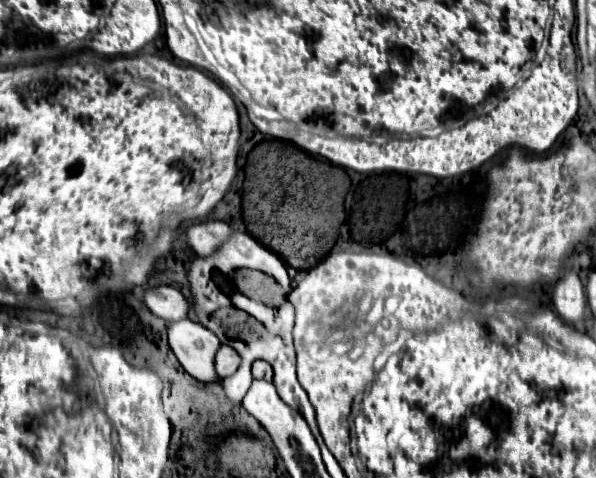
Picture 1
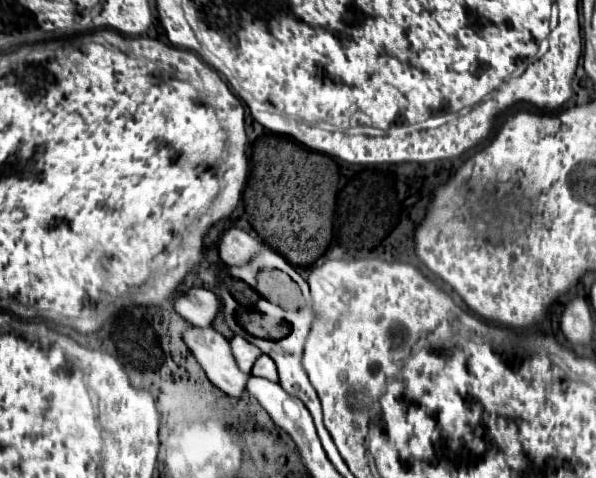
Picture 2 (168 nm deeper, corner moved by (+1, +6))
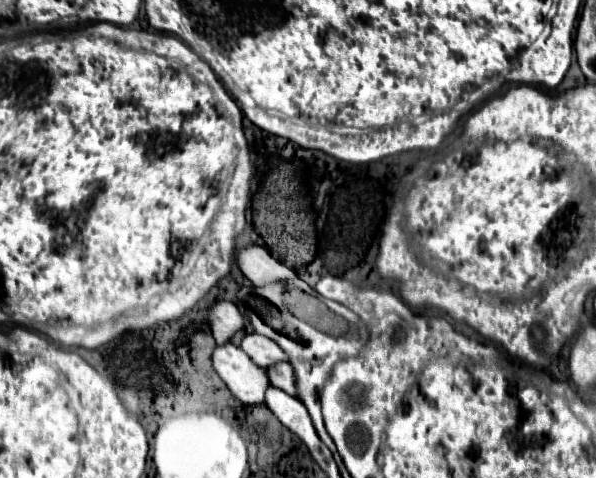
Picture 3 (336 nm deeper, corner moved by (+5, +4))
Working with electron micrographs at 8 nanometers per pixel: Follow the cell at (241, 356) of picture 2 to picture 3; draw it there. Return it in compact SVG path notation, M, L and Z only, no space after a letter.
M257 333L245 335L239 347L249 355L249 359L257 367L269 367L271 363L287 361L287 355L277 347L277 343L273 343L271 339L263 337L263 335L257 335Z

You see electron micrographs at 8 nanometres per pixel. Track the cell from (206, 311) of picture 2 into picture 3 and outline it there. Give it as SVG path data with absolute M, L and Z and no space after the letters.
M215 301L207 309L205 323L209 325L217 343L227 343L235 331L243 329L243 315L239 313L237 305L229 301Z

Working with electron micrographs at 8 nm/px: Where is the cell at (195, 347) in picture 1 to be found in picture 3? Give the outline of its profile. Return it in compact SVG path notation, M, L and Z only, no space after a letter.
M233 343L215 347L211 361L215 373L241 403L263 403L265 389L269 387L265 369L255 367L239 347L235 347Z

